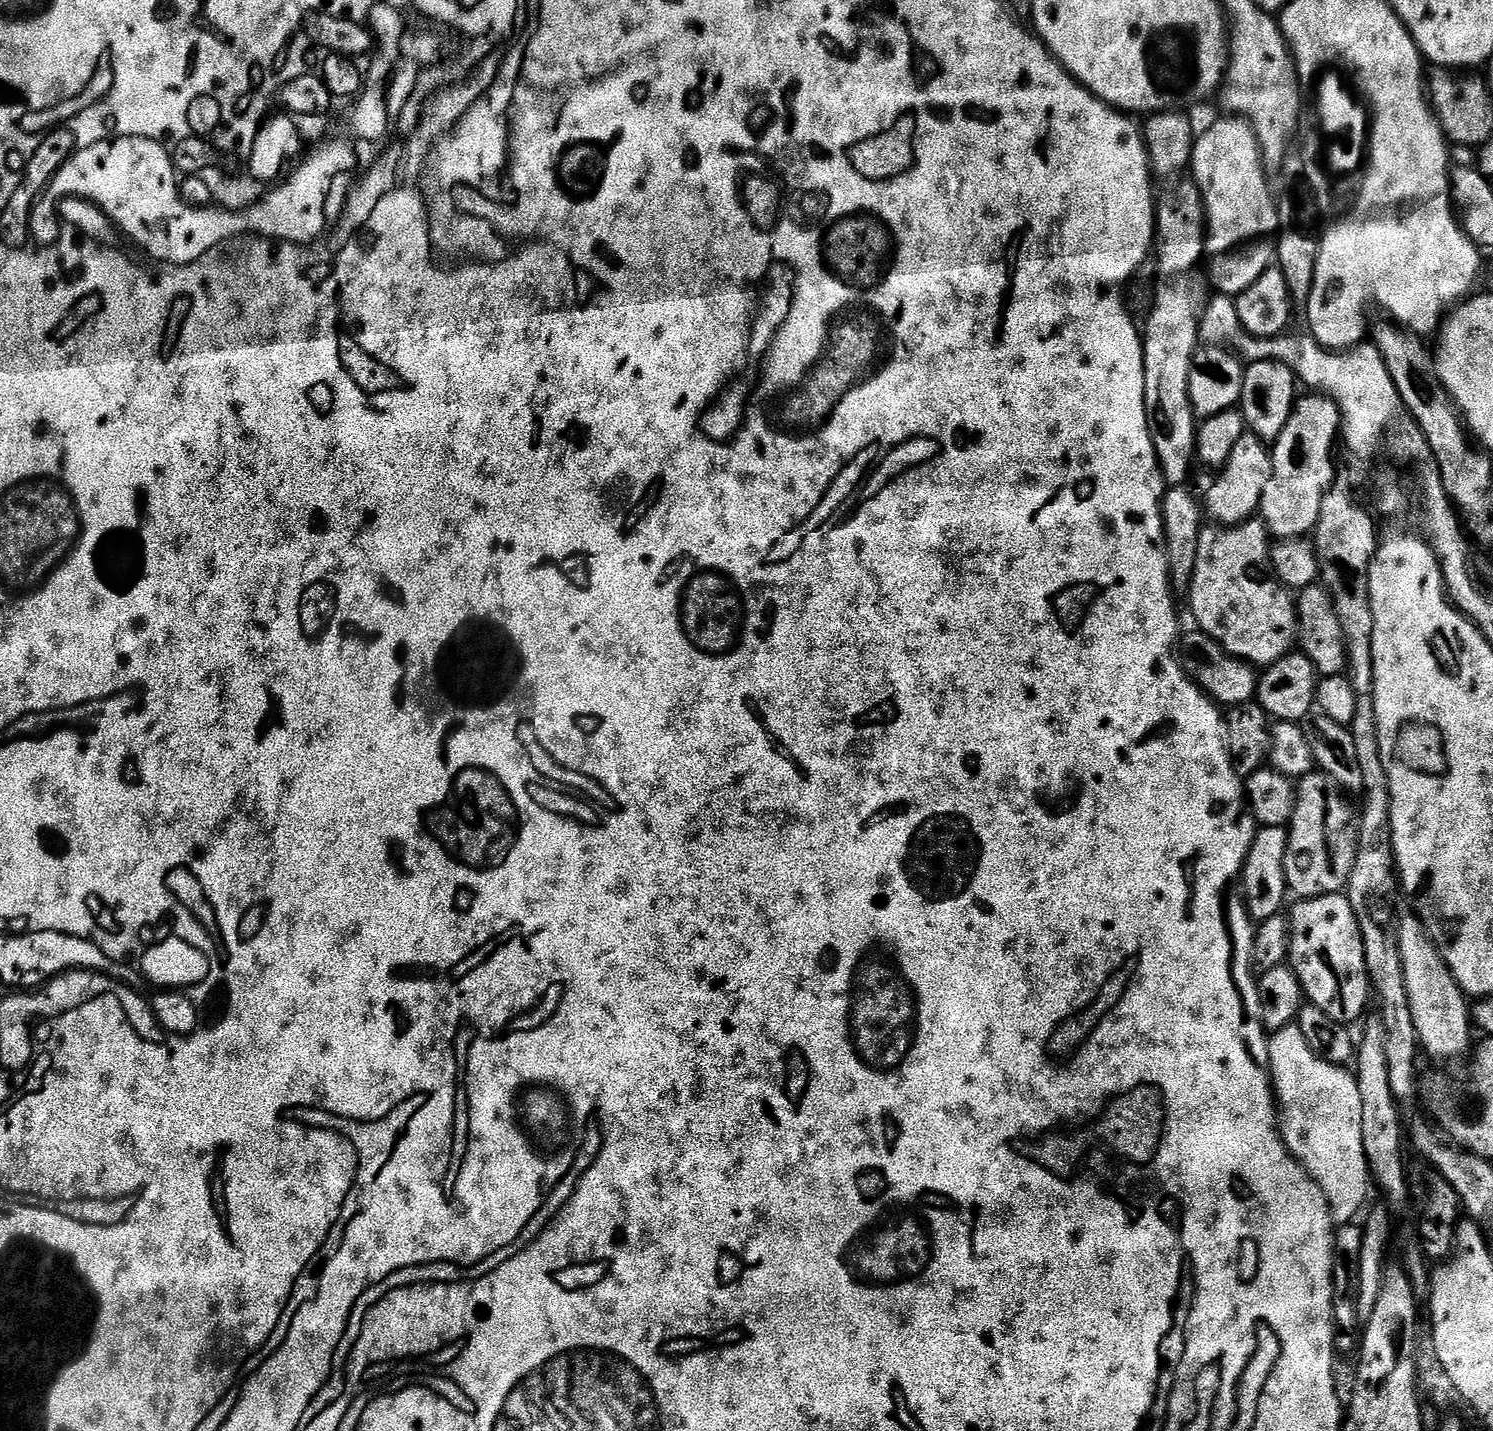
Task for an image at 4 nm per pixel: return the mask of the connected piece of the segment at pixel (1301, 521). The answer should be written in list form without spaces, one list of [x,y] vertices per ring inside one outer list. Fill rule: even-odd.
[[[1323,394],[1301,395],[1292,405],[1292,413],[1282,430],[1282,434],[1271,445],[1272,480],[1264,487],[1264,497],[1260,499],[1260,512],[1268,531],[1277,541],[1298,540],[1315,533],[1316,523],[1322,514],[1322,504],[1328,491],[1332,489],[1338,475],[1336,464],[1332,461],[1332,451],[1338,448],[1338,437],[1342,432],[1340,407]]]

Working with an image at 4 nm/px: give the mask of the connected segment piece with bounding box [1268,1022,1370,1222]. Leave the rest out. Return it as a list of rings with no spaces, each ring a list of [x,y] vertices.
[[[1296,1022],[1271,1033],[1268,1041],[1268,1067],[1272,1070],[1272,1087],[1276,1094],[1280,1137],[1284,1139],[1284,1145],[1294,1159],[1316,1179],[1324,1191],[1333,1217],[1340,1222],[1355,1221],[1360,1207],[1368,1200],[1368,1184],[1370,1188],[1368,1159],[1362,1146],[1362,1097],[1358,1095],[1355,1075],[1347,1067],[1318,1058],[1318,1054],[1310,1050],[1310,1042],[1306,1042]]]

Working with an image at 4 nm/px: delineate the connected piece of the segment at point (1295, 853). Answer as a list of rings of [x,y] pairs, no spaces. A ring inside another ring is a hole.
[[[1313,770],[1308,776],[1299,780],[1295,790],[1296,806],[1287,825],[1288,845],[1284,859],[1288,891],[1293,897],[1301,900],[1313,900],[1319,896],[1335,896],[1343,893],[1347,889],[1352,870],[1348,866],[1332,868],[1332,852],[1328,849],[1328,840],[1332,844],[1341,840],[1348,846],[1355,845],[1356,839],[1360,836],[1357,821],[1353,813],[1352,816],[1348,813],[1347,806],[1340,804],[1341,793],[1338,791],[1338,786],[1334,778],[1330,778],[1326,773]]]

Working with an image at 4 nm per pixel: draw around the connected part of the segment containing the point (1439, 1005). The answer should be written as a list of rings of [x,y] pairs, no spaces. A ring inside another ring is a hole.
[[[1401,915],[1396,933],[1402,950],[1402,970],[1406,970],[1406,994],[1410,994],[1410,1015],[1414,1017],[1414,1030],[1420,1039],[1420,1047],[1436,1060],[1460,1060],[1469,1055],[1473,1047],[1474,1021],[1469,997],[1450,974],[1436,944],[1428,937],[1419,915]]]

